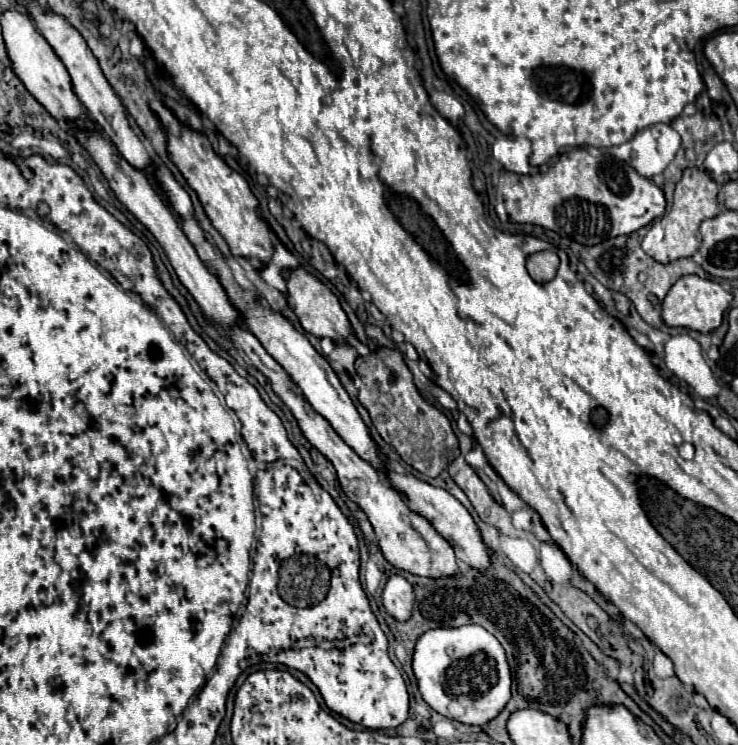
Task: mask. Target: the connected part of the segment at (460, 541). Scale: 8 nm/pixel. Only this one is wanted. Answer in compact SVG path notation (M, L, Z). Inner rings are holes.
M389 472L389 484L407 498L407 504L409 504L411 510L425 516L435 526L435 530L453 546L457 560L465 562L467 566L471 566L471 568L475 568L479 572L489 570L489 566L491 566L491 552L489 550L491 548L485 544L473 516L465 510L465 506L457 498L453 498L443 488L435 488L435 486L423 482L423 480L401 476L397 472Z

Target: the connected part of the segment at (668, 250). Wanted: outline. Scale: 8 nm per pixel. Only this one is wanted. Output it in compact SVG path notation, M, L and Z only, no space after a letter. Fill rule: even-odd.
M685 168L683 176L675 188L675 200L673 200L671 212L661 216L651 226L651 230L647 232L647 236L641 242L643 250L661 264L667 264L667 262L681 258L692 258L695 250L701 244L699 224L707 218L715 218L721 212L719 202L717 202L717 194L719 194L719 184L705 170Z

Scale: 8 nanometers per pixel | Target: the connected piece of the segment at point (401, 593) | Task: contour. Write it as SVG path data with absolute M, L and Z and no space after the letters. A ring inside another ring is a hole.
M391 576L383 588L383 606L399 622L407 622L413 614L413 588L403 576Z

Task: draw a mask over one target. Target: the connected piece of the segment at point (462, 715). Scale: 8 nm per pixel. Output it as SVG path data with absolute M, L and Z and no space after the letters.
M477 624L465 628L435 628L425 632L415 646L413 672L423 700L433 710L469 726L485 726L507 706L511 698L511 670L505 660L505 650L493 634Z

